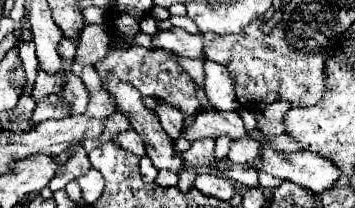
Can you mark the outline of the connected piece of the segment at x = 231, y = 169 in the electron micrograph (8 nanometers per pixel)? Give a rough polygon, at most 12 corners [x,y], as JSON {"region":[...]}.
{"region":[[221,158],[223,178],[259,186],[255,168]]}

